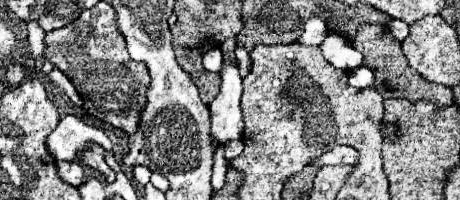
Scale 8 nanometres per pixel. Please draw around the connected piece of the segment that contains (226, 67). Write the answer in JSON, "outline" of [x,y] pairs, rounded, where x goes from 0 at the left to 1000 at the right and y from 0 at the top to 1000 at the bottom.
{"outline":[[[485,300],[476,350],[480,450],[472,490],[454,520],[459,550],[459,670],[472,710],[489,720],[498,700],[524,690],[528,670],[528,590],[524,590],[524,380],[511,300]]]}

